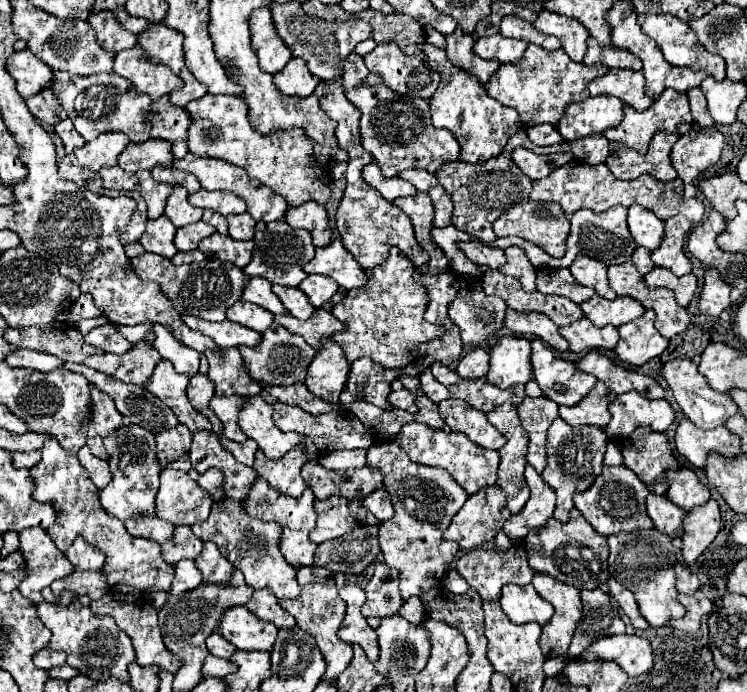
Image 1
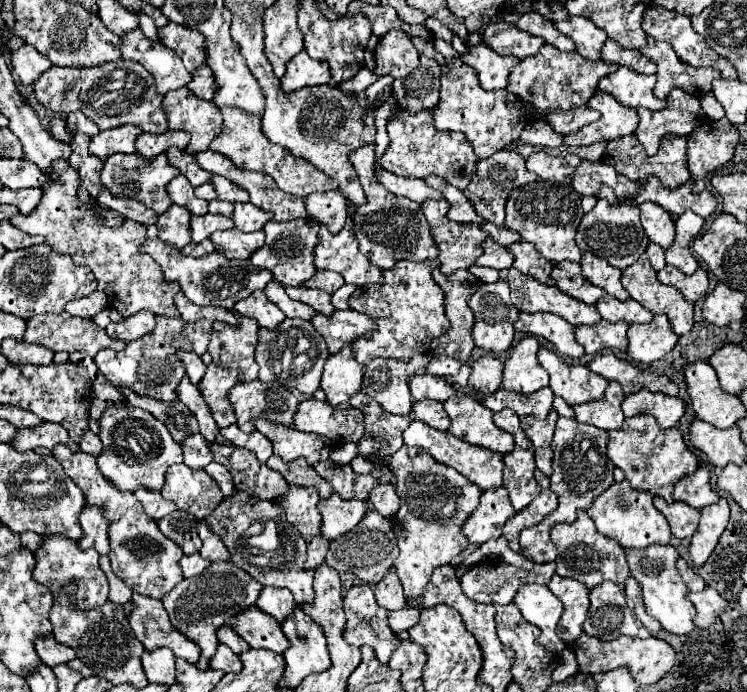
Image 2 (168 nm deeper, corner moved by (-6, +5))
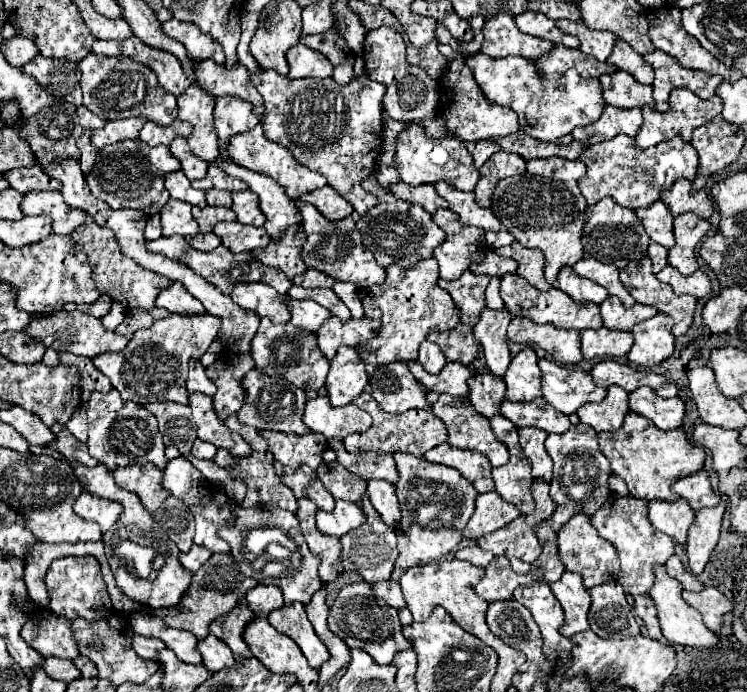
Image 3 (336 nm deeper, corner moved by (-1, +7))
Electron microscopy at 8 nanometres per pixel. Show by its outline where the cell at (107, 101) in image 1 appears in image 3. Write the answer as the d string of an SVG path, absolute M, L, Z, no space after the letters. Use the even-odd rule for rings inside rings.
M86 55L80 61L80 87L82 87L82 105L90 109L100 119L126 119L126 117L146 117L156 125L170 125L176 119L176 97L166 93L150 67L136 63L130 57L102 57Z

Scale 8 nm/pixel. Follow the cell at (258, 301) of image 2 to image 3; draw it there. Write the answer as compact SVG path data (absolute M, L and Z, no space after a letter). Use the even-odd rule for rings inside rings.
M240 283L230 293L230 297L242 309L254 311L260 317L268 317L272 323L286 323L290 319L286 305L282 303L282 299L286 299L286 295L276 293L272 287L268 287L264 283L248 283L248 285Z

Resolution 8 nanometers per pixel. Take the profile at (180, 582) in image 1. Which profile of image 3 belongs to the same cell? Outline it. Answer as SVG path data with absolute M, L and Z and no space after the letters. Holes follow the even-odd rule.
M192 545L192 549L188 553L180 553L178 559L182 563L182 567L186 567L188 571L198 571L208 559L210 559L210 551L206 547L198 547L198 545Z

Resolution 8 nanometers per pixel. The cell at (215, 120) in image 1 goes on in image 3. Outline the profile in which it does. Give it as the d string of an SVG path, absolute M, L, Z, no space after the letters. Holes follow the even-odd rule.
M260 123L254 129L250 129L250 131L244 131L244 133L238 133L234 137L230 137L230 141L226 145L226 151L228 151L228 157L230 157L232 163L236 163L240 167L246 167L250 171L268 175L274 181L278 181L286 189L286 195L292 197L292 199L298 199L300 195L310 193L310 191L320 189L320 187L326 185L326 177L324 175L320 175L316 171L310 171L308 167L300 165L294 159L294 155L290 155L290 151L286 151L286 147L266 139L264 133L262 133L262 125Z

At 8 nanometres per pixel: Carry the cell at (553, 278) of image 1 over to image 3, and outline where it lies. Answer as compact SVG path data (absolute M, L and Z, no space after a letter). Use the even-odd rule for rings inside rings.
M570 265L562 267L560 273L558 273L558 281L556 281L556 287L562 289L568 297L572 297L574 301L578 303L596 303L600 305L606 297L608 297L608 291L602 287L602 285L596 285L584 277L578 277Z

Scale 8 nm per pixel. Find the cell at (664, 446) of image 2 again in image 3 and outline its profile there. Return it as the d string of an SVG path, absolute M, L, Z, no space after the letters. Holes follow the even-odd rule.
M628 413L622 427L614 433L598 433L600 451L610 461L610 467L616 475L620 475L630 491L630 495L640 499L662 499L662 501L676 501L678 495L672 493L672 483L678 477L690 475L692 471L700 471L704 467L704 449L690 443L682 427L672 431L658 429L650 419Z

